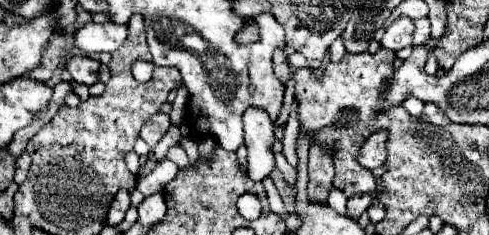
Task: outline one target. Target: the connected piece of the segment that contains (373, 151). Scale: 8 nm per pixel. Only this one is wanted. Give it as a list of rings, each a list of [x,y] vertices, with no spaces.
[[[377,130],[373,132],[365,144],[361,146],[359,154],[357,154],[357,162],[363,166],[363,168],[369,168],[369,170],[375,170],[379,166],[383,166],[385,158],[387,158],[387,148],[385,148],[385,142],[387,142],[387,130]]]

